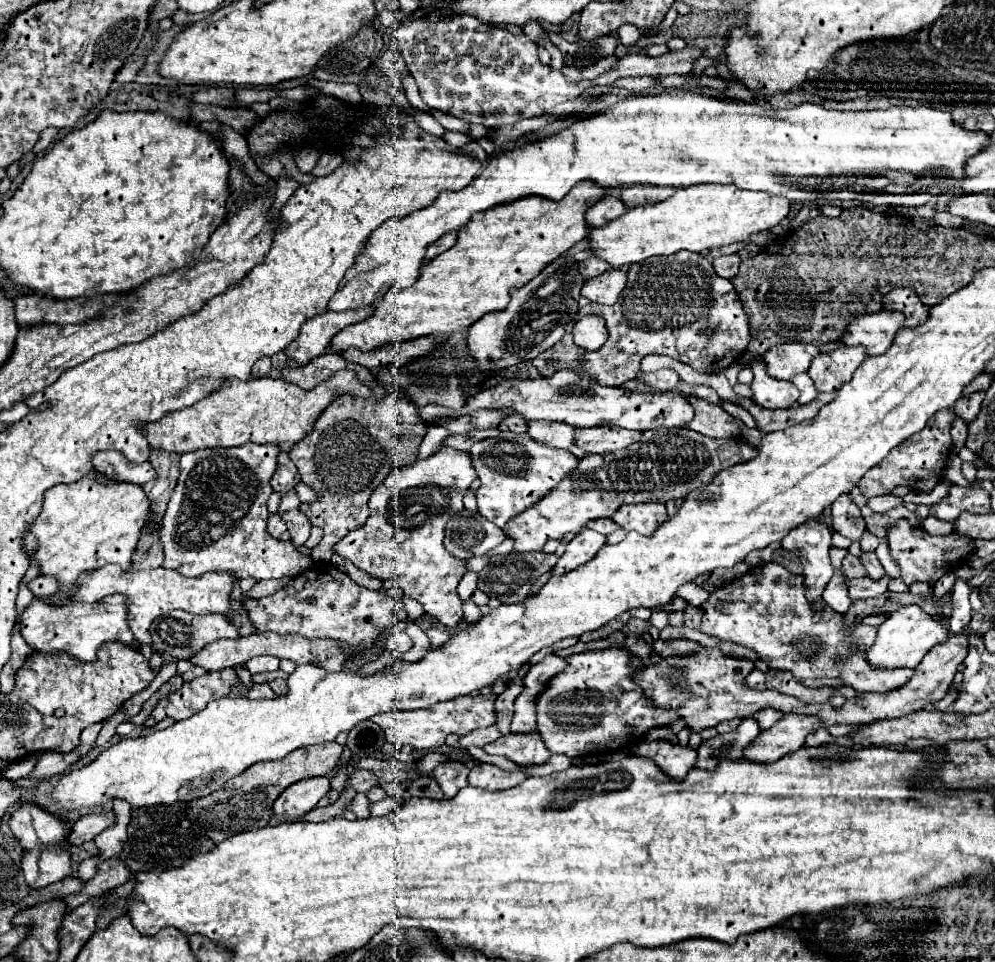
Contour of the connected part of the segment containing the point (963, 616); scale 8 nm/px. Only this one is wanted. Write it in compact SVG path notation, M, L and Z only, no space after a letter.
M957 580L953 586L953 616L951 616L951 632L959 634L973 618L973 610L971 610L971 602L969 602L969 594L971 588L967 586L967 582Z

